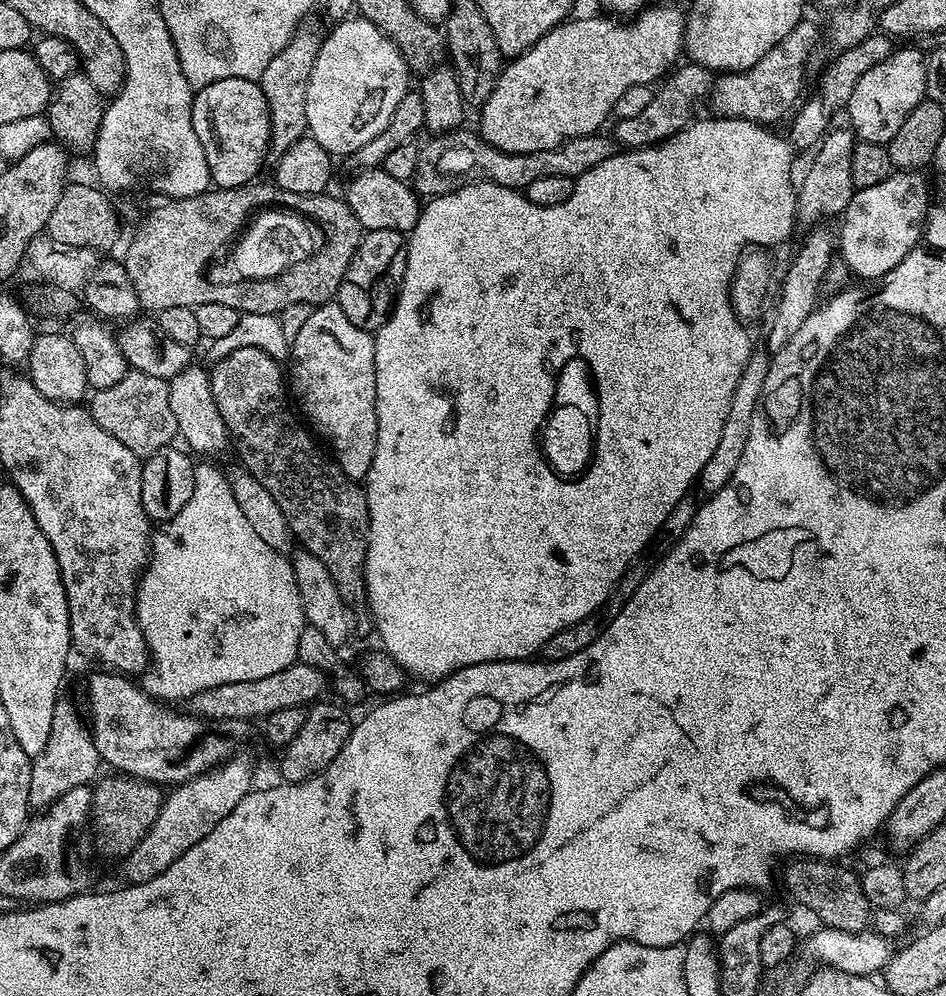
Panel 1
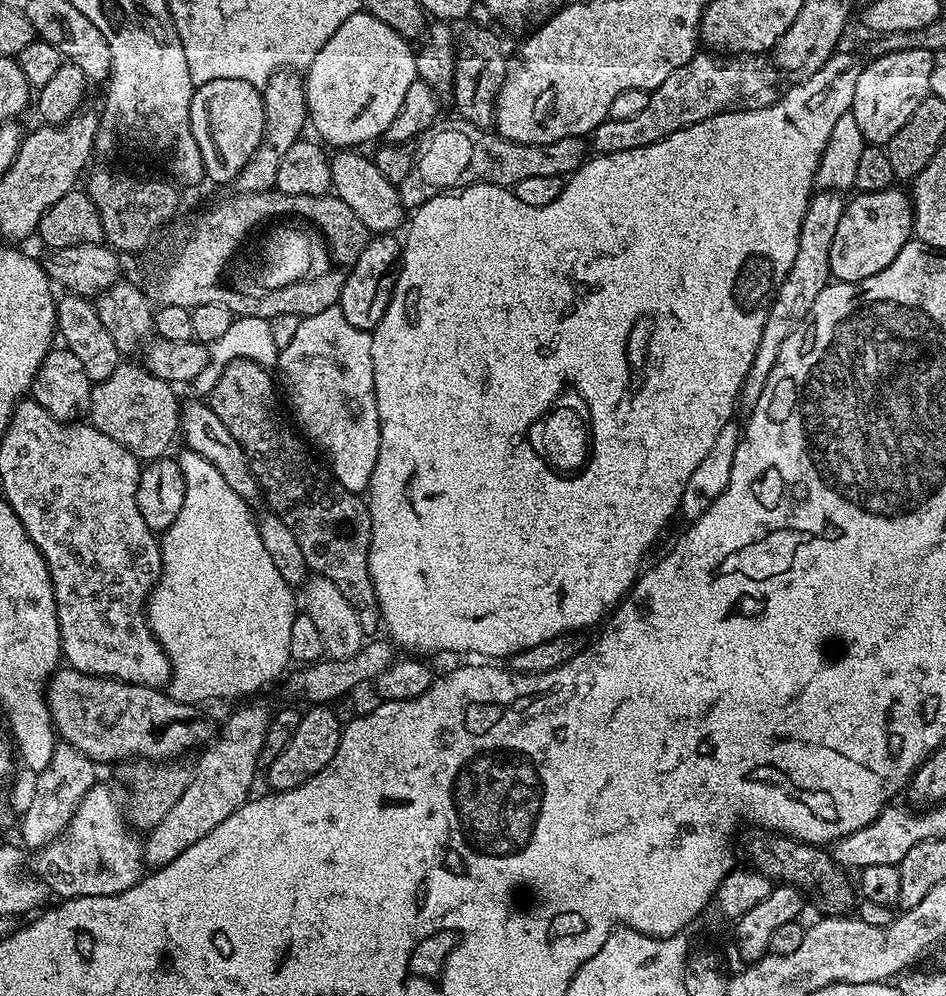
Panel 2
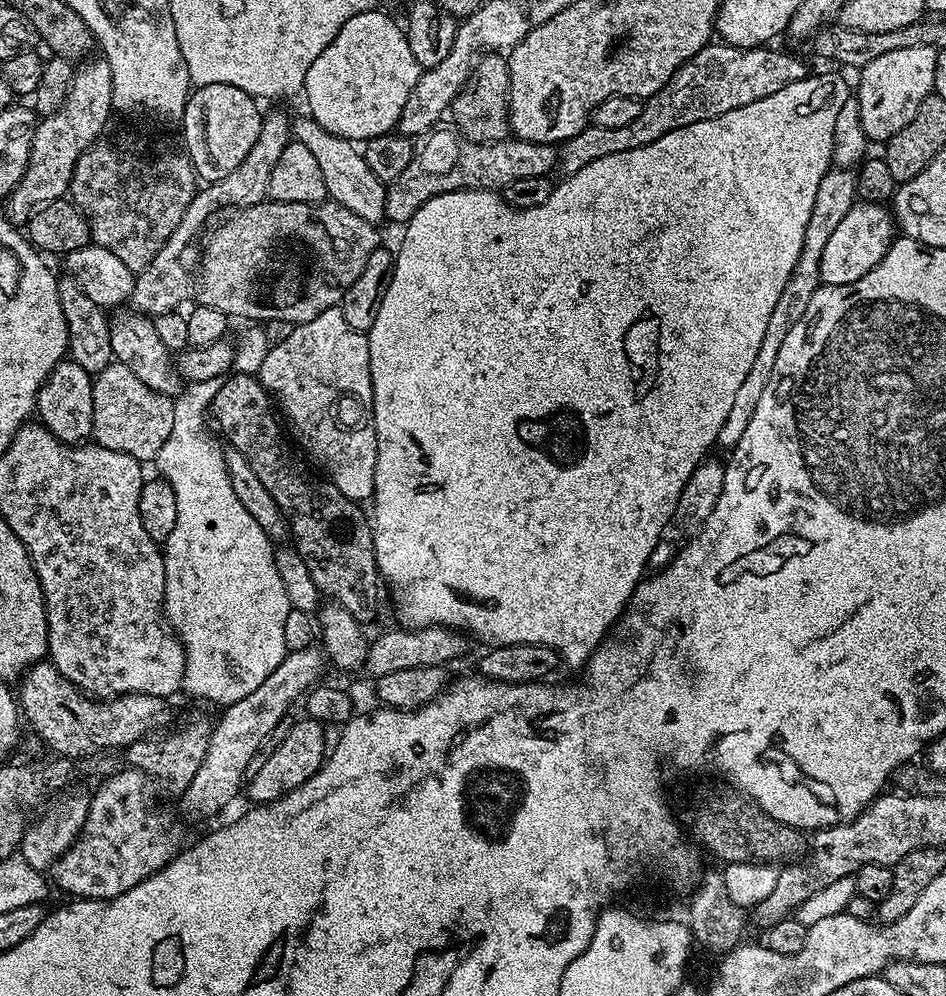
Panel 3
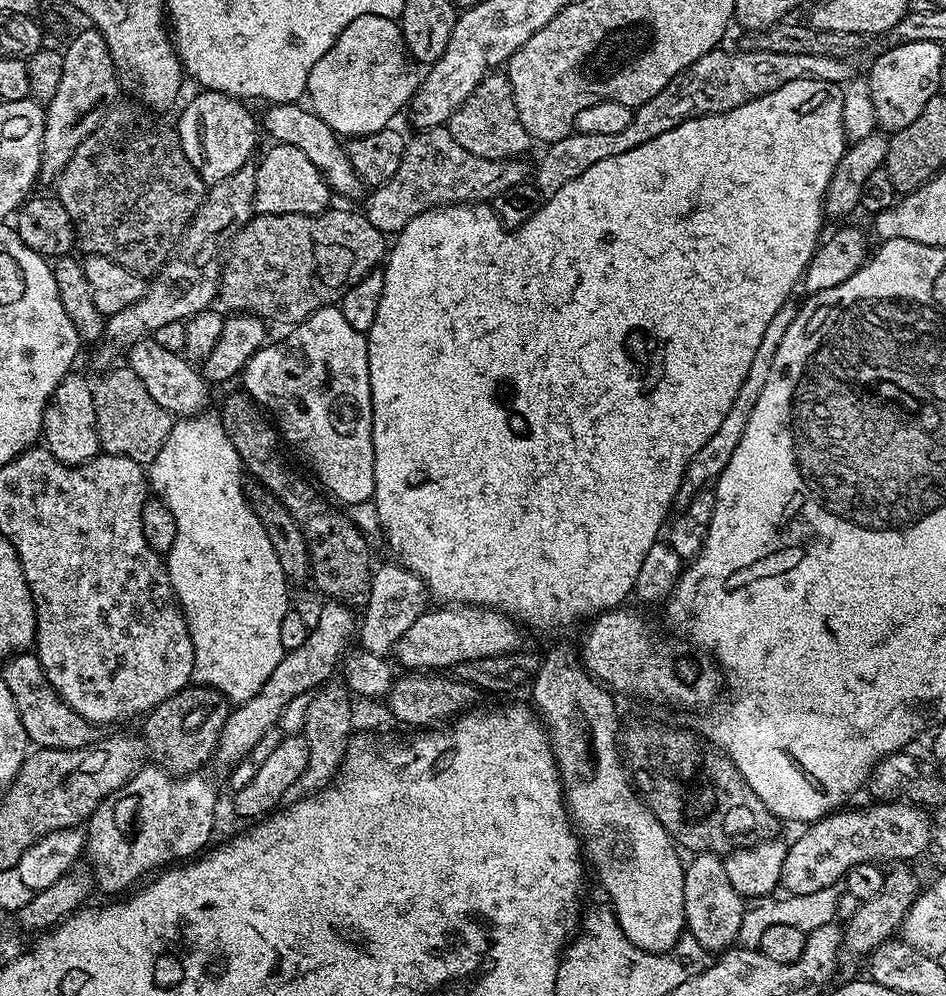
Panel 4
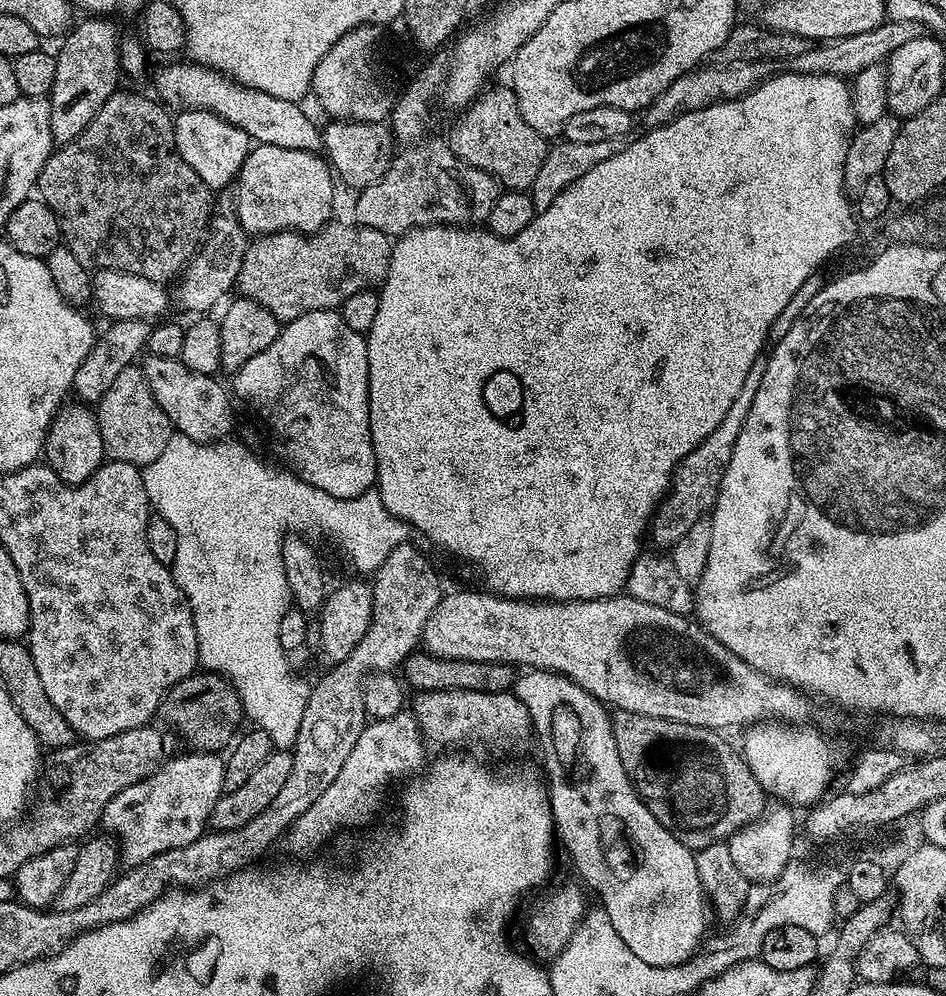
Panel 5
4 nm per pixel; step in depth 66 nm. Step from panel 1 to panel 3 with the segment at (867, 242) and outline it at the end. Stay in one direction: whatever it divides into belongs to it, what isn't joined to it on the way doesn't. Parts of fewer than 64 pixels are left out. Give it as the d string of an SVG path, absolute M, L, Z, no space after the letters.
M859 201L842 218L833 236L826 242L819 263L823 285L849 285L868 274L882 260L896 236L895 221L885 205Z

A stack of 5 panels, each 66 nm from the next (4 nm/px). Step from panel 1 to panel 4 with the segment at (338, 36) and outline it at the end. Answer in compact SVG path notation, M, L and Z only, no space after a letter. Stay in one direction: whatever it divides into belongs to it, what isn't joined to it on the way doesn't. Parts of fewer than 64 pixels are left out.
M393 17L354 18L334 46L314 64L307 79L309 105L341 137L376 133L389 127L396 114L411 103L420 81L419 71L412 67L400 25Z

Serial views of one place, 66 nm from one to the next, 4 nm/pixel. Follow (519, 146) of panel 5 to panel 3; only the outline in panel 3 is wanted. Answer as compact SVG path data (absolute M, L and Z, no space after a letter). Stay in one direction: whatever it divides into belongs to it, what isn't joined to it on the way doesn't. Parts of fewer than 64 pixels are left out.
M489 52L480 57L472 66L472 73L454 98L450 109L450 120L461 136L475 144L497 144L510 136L508 127L508 91L510 90L510 70L508 56Z

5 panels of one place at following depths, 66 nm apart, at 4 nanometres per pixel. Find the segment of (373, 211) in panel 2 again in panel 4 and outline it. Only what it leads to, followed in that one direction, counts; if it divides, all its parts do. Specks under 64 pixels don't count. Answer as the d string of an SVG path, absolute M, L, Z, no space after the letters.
M297 102L273 104L267 110L269 112L265 114L264 120L262 116L262 128L263 131L265 128L273 136L271 138L273 141L298 146L298 150L302 150L302 154L306 154L306 158L310 158L310 162L314 162L314 166L318 166L328 187L337 197L359 194L360 188L362 189L362 181L350 162L347 147L342 143L341 137L311 107Z

